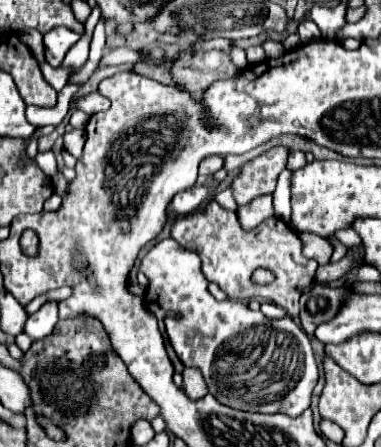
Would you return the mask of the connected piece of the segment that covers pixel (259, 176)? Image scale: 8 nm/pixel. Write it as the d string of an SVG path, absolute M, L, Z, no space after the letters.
M275 147L243 165L239 175L231 181L237 203L247 205L255 197L271 195L275 191L275 181L279 173L285 169L285 161L287 149Z

